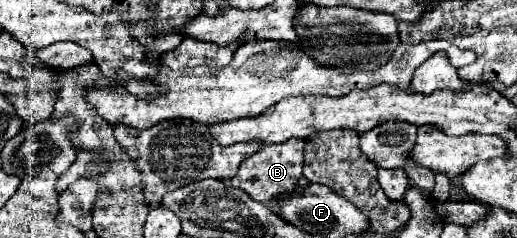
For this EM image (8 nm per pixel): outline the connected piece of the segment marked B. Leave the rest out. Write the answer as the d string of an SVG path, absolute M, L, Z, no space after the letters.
M288 139L286 143L280 143L280 145L260 147L254 155L250 155L242 161L236 177L232 177L232 181L230 181L232 187L246 191L252 199L256 199L260 203L274 201L276 197L280 197L284 193L292 193L302 177L302 161L304 161L302 149L304 149L302 139Z

